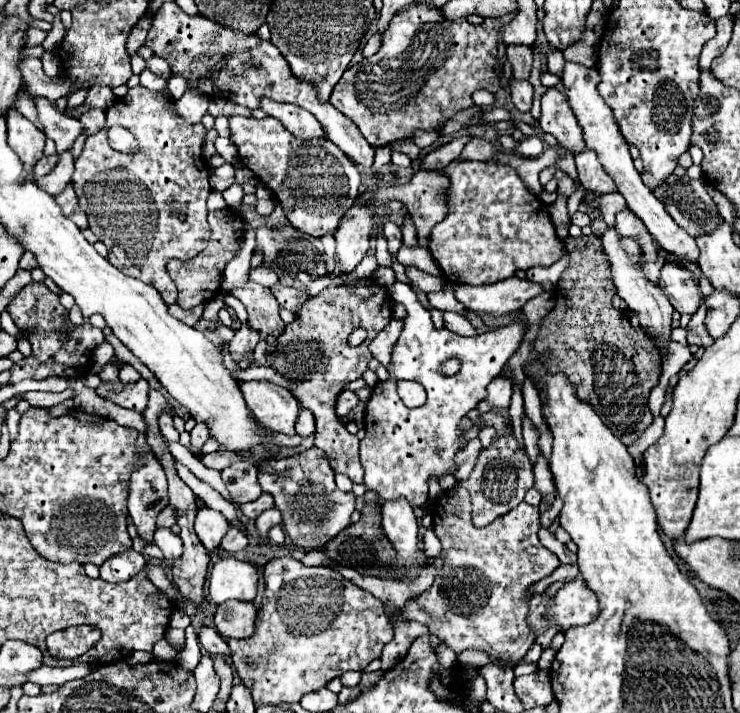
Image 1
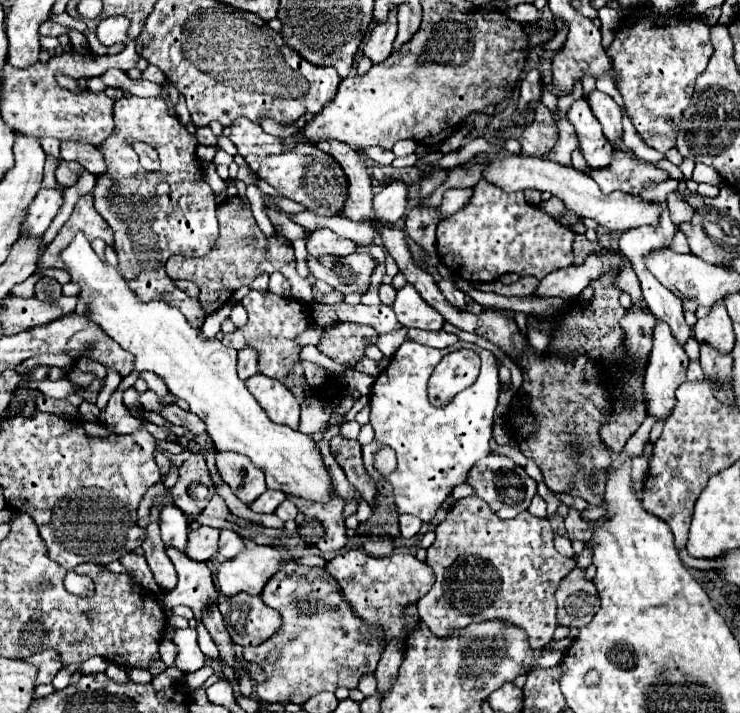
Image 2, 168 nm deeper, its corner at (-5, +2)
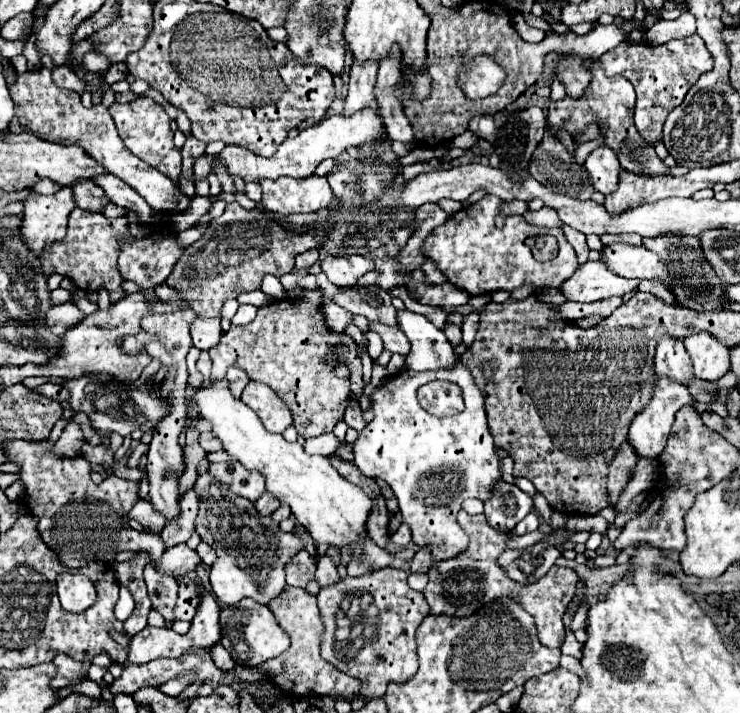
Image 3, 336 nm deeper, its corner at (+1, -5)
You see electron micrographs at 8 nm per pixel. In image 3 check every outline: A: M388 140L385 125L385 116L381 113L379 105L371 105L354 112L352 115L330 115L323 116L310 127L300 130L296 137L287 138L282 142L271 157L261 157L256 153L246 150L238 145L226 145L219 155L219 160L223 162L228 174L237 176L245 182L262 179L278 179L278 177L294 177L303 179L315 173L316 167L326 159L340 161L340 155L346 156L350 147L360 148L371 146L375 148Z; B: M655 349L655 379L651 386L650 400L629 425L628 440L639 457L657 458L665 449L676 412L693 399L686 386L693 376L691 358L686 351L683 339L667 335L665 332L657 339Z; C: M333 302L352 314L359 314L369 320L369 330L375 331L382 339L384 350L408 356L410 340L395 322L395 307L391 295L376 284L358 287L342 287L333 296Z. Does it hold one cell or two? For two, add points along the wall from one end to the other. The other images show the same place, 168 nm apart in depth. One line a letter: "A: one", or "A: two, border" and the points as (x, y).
A: one
B: two, border (656, 375), (670, 375), (685, 385)
C: two, border (369, 320), (377, 319), (396, 326)

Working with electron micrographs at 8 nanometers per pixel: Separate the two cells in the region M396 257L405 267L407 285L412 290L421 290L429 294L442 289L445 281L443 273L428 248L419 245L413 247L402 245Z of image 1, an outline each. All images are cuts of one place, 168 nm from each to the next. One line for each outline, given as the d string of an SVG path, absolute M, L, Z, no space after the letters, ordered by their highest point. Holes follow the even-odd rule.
M402 245L396 257L404 267L415 266L425 273L432 274L432 276L443 277L440 266L438 266L437 262L432 258L428 248L422 248L422 246L419 245L413 247Z
M415 266L405 267L405 274L407 274L407 285L412 290L421 290L425 294L441 290L445 281L444 277L432 276Z

